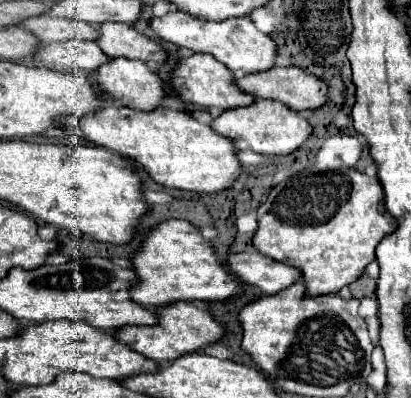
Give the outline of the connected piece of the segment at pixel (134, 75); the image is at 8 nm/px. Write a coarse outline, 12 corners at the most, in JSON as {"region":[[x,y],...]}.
{"region":[[137,59],[97,69],[97,85],[125,107],[153,111],[163,79]]}

